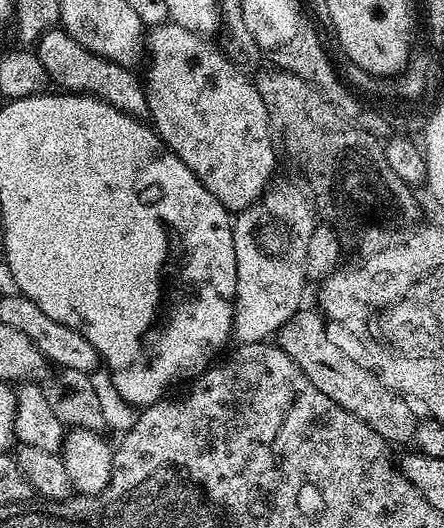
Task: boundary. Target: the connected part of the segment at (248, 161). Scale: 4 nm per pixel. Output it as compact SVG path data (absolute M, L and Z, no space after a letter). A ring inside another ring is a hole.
M173 22L151 27L148 32L146 80L144 76L146 110L149 123L166 147L178 155L180 162L184 162L184 166L188 166L200 182L204 182L212 198L219 200L227 212L237 214L255 204L275 179L275 137L266 103L264 98L260 98L253 79L249 75L246 77L214 42Z

